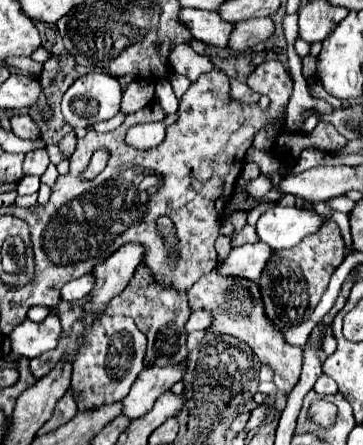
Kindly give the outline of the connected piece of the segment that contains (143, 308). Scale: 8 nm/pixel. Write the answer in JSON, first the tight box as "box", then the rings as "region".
{"box":[103,264,189,366],"region":[[[141,264],[133,276],[133,280],[127,284],[127,288],[115,296],[107,310],[103,315],[108,316],[131,316],[135,320],[135,324],[139,326],[141,332],[145,332],[147,336],[147,356],[145,356],[145,364],[157,364],[157,366],[167,366],[167,364],[177,364],[181,360],[185,360],[187,346],[187,334],[183,330],[183,324],[189,318],[189,306],[187,306],[187,296],[179,294],[171,288],[161,288],[153,284],[153,276],[151,272]]]}

